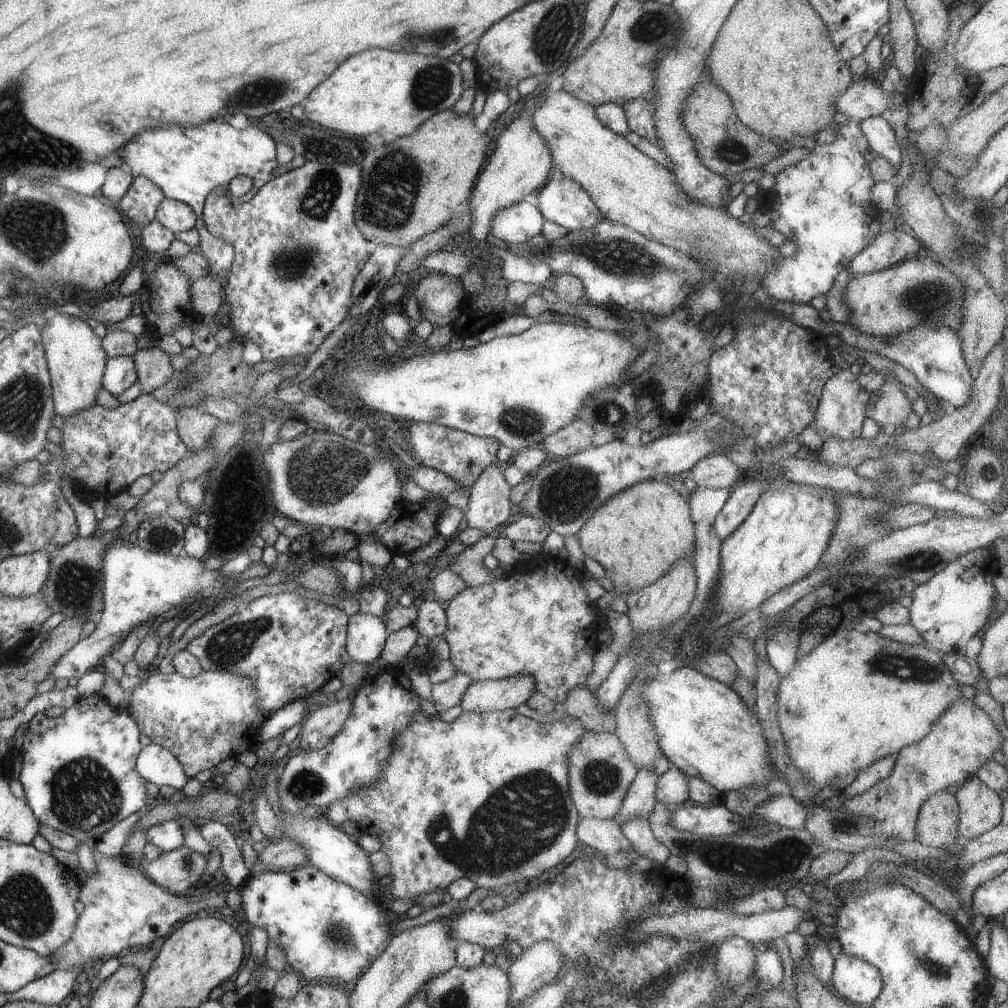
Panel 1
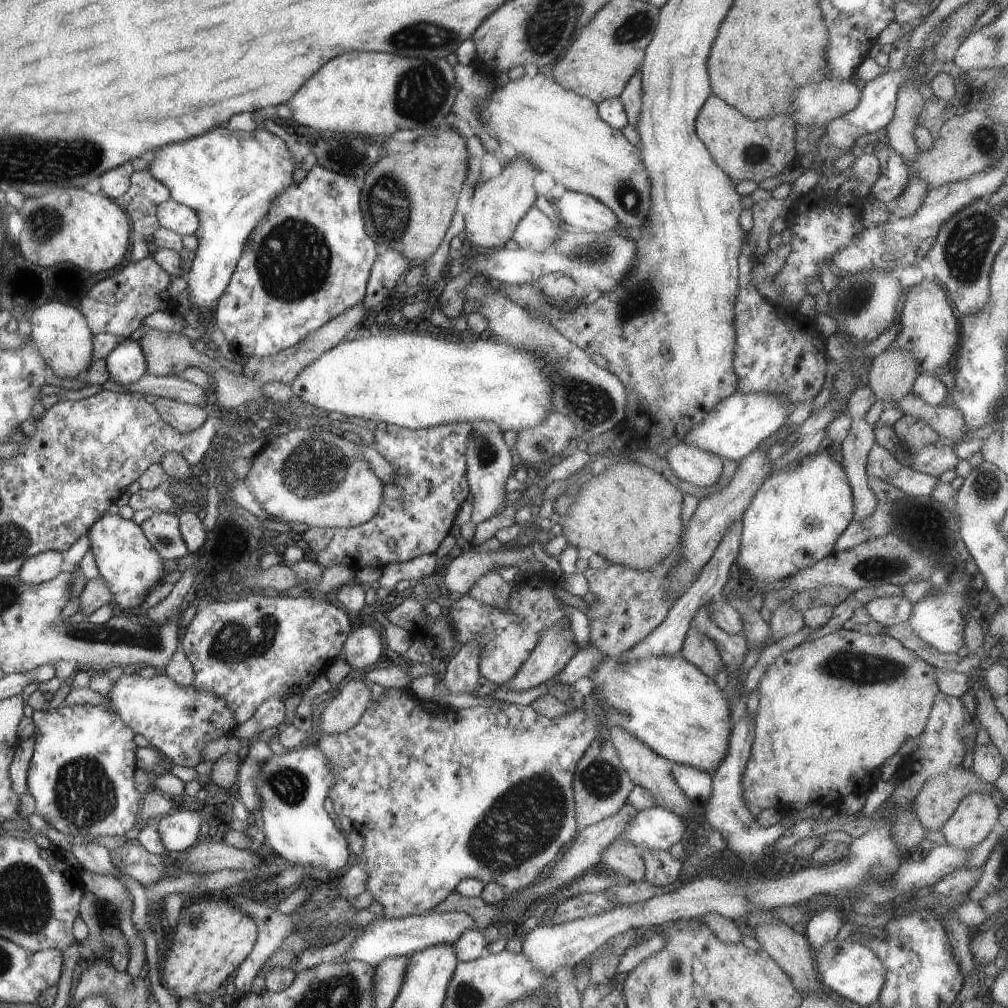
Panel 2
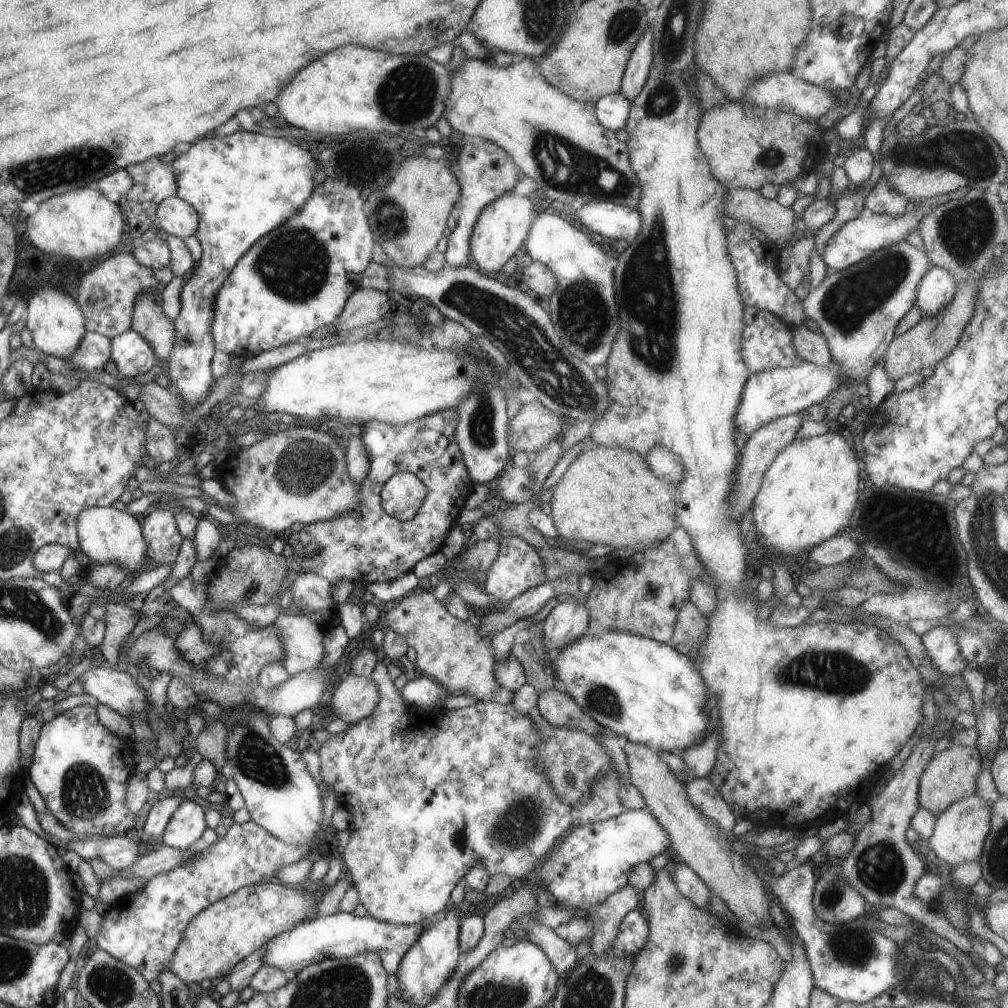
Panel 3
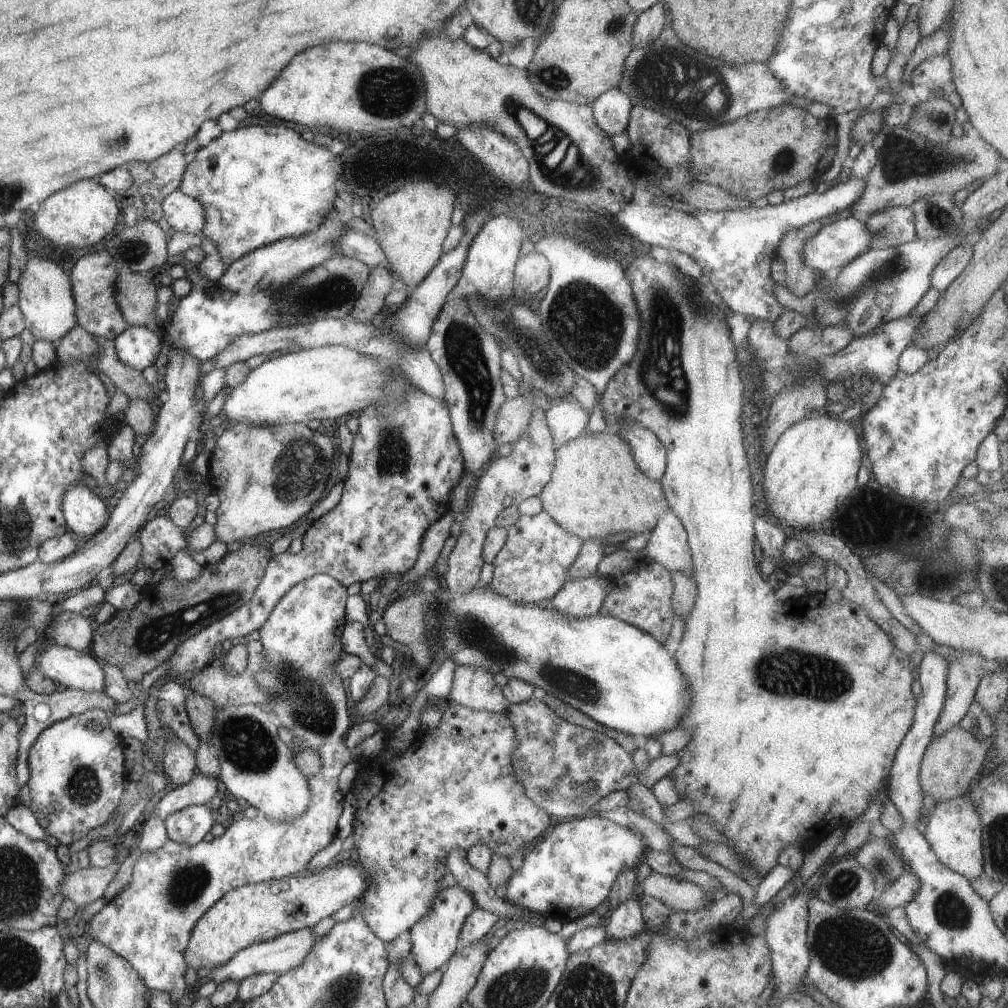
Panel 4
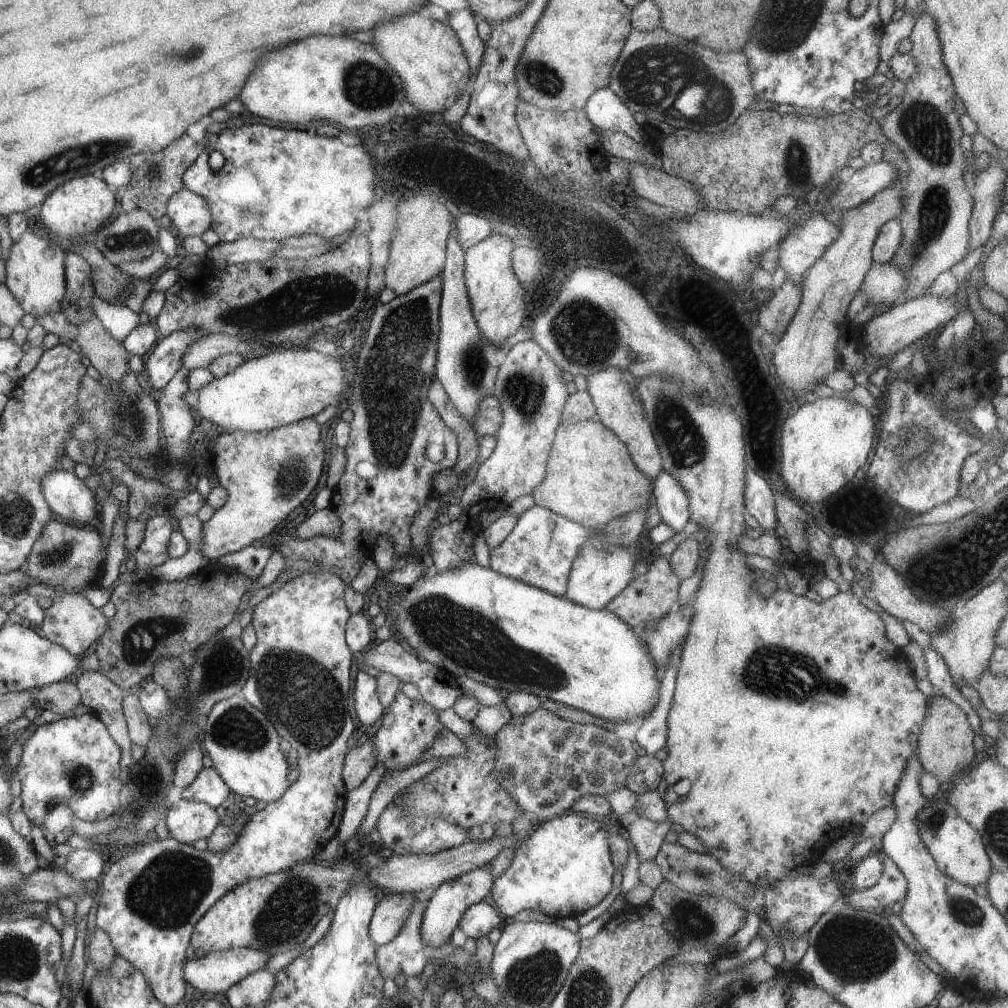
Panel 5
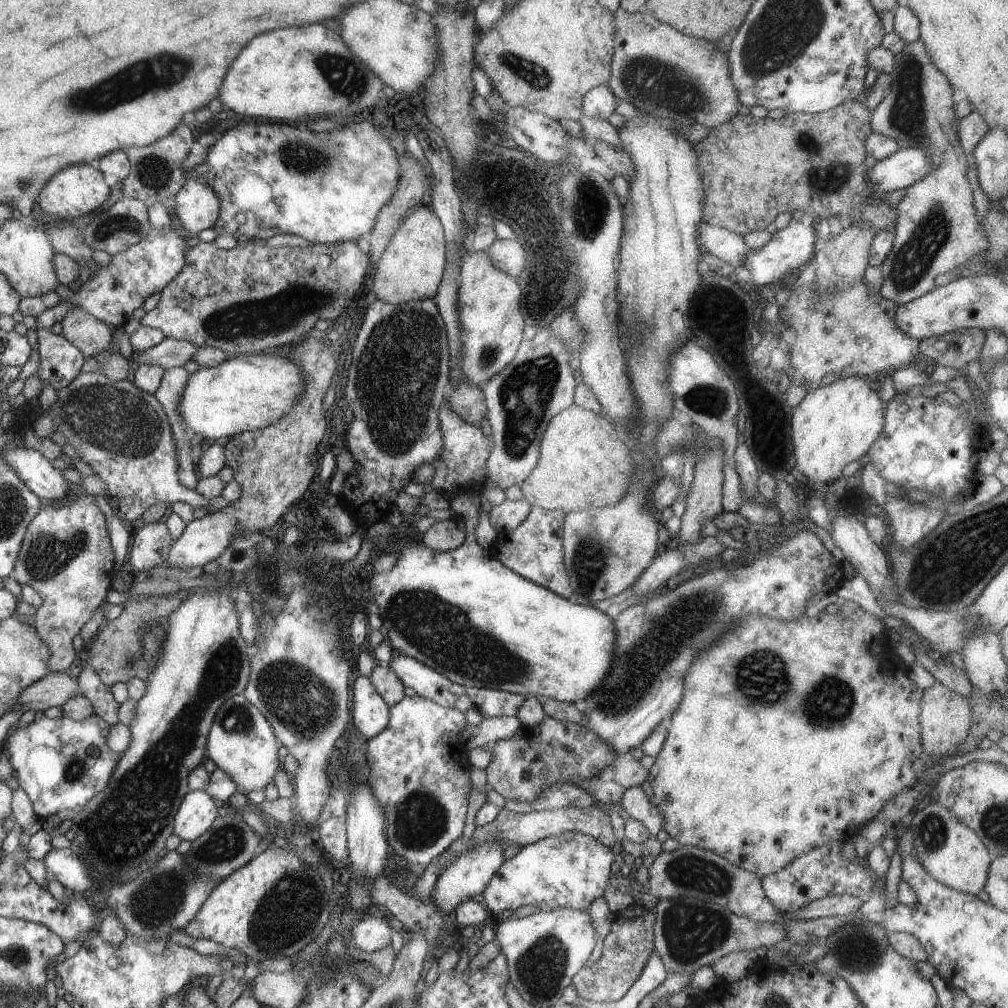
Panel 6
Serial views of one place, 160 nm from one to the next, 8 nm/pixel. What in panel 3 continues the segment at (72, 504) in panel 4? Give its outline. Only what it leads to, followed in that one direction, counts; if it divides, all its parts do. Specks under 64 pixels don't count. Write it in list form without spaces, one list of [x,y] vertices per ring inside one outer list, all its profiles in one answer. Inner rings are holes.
[[[92,507],[80,514],[77,520],[80,540],[80,551],[83,551],[91,561],[91,565],[114,563],[133,576],[140,574],[144,560],[148,556],[148,544],[143,535],[140,517],[131,515],[127,510],[114,507]]]

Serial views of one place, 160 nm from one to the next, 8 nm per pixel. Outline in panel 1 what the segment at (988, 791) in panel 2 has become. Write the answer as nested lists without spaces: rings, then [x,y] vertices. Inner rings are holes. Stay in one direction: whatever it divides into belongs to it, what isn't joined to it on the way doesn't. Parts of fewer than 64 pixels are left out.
[[[940,790],[932,794],[918,814],[916,822],[916,841],[935,848],[956,844],[961,838],[958,836],[959,807],[956,796],[947,790]]]

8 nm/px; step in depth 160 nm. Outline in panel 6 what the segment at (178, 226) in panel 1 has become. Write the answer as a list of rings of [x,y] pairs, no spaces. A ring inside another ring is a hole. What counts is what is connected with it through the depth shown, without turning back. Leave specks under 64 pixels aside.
[[[200,179],[187,181],[175,202],[171,214],[190,236],[213,227],[219,218],[219,198],[213,188]]]

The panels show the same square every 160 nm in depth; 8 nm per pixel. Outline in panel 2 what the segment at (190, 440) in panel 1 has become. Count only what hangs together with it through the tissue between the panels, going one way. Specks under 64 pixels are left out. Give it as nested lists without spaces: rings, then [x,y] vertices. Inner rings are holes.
[[[156,397],[151,401],[167,424],[180,433],[192,433],[194,430],[198,430],[209,418],[206,410],[200,406],[163,397]]]

